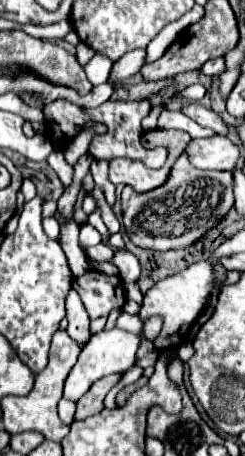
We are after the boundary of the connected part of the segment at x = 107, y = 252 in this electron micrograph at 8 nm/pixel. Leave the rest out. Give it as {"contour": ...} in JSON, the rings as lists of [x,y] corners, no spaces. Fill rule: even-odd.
{"contour":[[[100,242],[100,244],[92,246],[92,248],[86,248],[86,254],[88,254],[88,258],[90,258],[92,262],[111,261],[114,252],[114,249],[109,244],[105,244],[104,242]]]}

